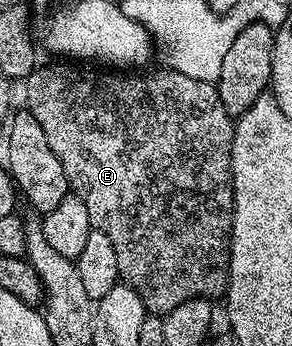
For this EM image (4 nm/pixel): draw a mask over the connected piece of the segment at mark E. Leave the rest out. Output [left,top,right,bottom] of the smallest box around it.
[25,61,235,317]

